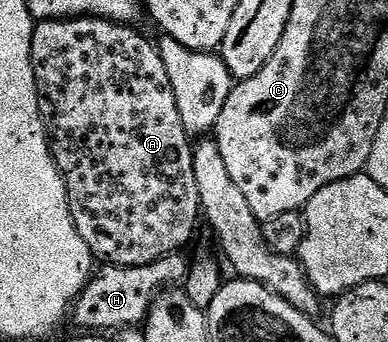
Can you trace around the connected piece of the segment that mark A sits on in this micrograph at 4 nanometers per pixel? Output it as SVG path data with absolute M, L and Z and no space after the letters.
M75 17L63 21L39 21L34 24L33 38L31 39L31 51L33 52L33 70L37 80L37 90L39 91L39 111L45 121L45 132L49 135L49 143L53 150L53 162L61 170L61 175L65 179L67 195L69 196L69 206L71 207L71 219L75 219L75 227L79 235L83 235L83 243L92 251L94 258L111 265L122 265L123 267L139 267L140 265L150 265L164 257L170 257L172 253L181 253L184 245L193 237L193 232L197 229L197 220L202 220L201 200L199 199L199 186L195 184L195 163L193 162L194 142L191 140L188 131L183 127L183 119L179 119L179 103L175 103L175 91L171 91L171 79L167 79L167 67L163 67L160 48L153 45L141 33L133 30L134 26L120 21L108 21L102 17Z

